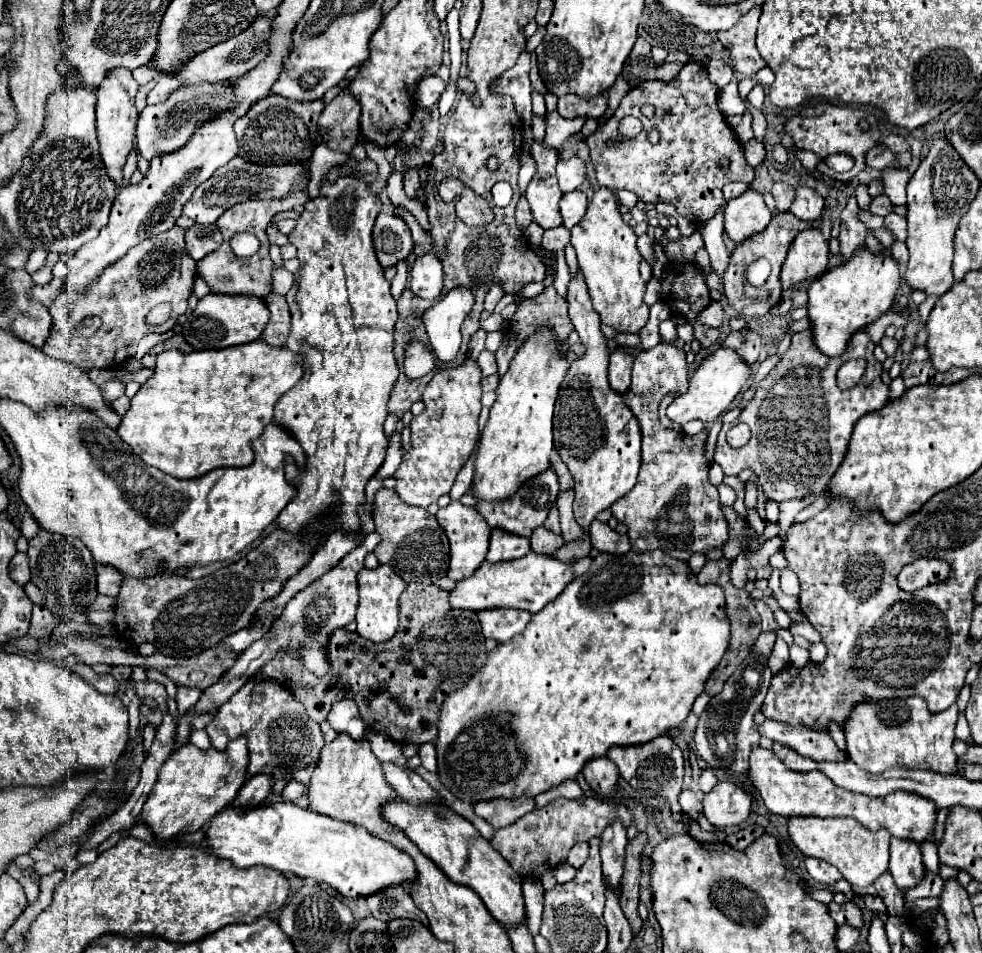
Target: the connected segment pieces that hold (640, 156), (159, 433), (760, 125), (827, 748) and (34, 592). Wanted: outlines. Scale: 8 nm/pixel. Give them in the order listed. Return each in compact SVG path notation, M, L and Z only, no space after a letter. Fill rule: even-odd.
M687 62L685 66L683 66L683 70L671 80L671 82L659 82L659 80L655 80L655 82L649 82L649 86L635 86L635 88L631 88L629 92L627 92L627 96L621 100L621 106L617 108L617 112L615 112L615 116L611 116L611 120L607 120L595 134L591 134L589 136L589 140L587 140L587 144L589 144L589 148L591 148L591 162L593 162L593 166L595 166L595 172L597 172L597 182L599 182L599 186L605 186L605 188L609 188L609 190L631 190L631 192L635 192L637 194L637 198L641 200L641 202L651 202L651 204L657 204L657 202L671 202L675 208L677 208L677 212L681 214L681 216L685 216L687 220L691 220L693 224L703 224L703 222L707 222L707 220L711 220L715 214L717 214L717 210L721 208L721 206L725 206L727 204L727 200L723 198L723 192L721 192L721 188L727 184L727 182L733 182L733 180L743 180L743 182L747 182L747 184L751 184L753 182L753 174L755 174L755 170L747 164L747 160L743 158L743 148L741 148L741 144L739 144L739 140L735 138L735 134L733 134L733 130L727 126L727 122L725 122L725 116L721 114L721 110L717 108L717 86L713 86L711 82L709 82L709 78L707 78L707 72L705 72L705 68L701 66L701 64L697 64L697 62ZM643 104L651 104L653 108L655 108L655 114L653 114L653 118L647 118L647 116L643 116L641 114L641 106ZM625 116L637 116L637 118L641 118L641 122L643 122L643 126L645 126L645 130L643 130L643 134L641 136L637 136L635 140L629 140L629 142L619 142L619 132L617 132L617 122L621 120L621 118L625 118ZM651 130L659 130L659 144L657 146L651 146L649 144L649 140L647 140L647 134L651 132ZM607 140L617 140L619 142L619 146L607 146ZM721 156L729 156L729 160L731 160L731 168L727 170L727 172L723 172L721 168L719 168L719 158Z
M253 340L249 344L241 344L241 346L233 346L233 348L223 348L223 350L199 350L199 352L177 352L177 350L165 350L161 352L161 356L157 356L157 366L155 366L155 374L141 386L141 390L131 398L131 408L127 410L127 414L121 420L121 426L117 428L117 434L121 436L123 442L127 442L133 452L137 452L137 456L141 456L141 460L145 460L145 464L159 468L165 474L171 474L175 478L199 478L215 468L225 468L225 466L233 466L233 468L243 468L249 466L255 458L255 452L251 448L251 442L255 438L261 436L263 428L273 420L273 408L279 400L279 396L285 394L285 390L293 388L297 384L297 380L303 376L303 358L297 352L291 352L287 348L279 348L279 346L271 346L265 344L263 340Z
M745 100L745 106L747 106L747 110L749 110L751 116L753 116L753 132L755 132L755 138L757 138L757 140L763 140L763 138L765 138L765 130L767 130L767 122L765 122L763 112L761 112L761 110L755 110L755 108L749 104L749 100Z
M765 720L759 726L759 734L765 738L771 738L773 742L785 744L791 750L795 750L801 756L811 758L815 762L847 760L847 756L835 746L833 738L825 730L815 730L815 728L805 728L805 726L789 726L789 724Z
M30 581L25 586L23 586L23 589L33 604L44 605L45 597L39 588L35 586L35 584Z

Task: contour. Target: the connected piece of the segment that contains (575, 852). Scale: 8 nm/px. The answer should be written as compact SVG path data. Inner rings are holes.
M581 842L581 844L575 844L571 850L569 850L569 858L567 862L573 866L573 868L581 868L585 864L589 856L589 844L587 842Z

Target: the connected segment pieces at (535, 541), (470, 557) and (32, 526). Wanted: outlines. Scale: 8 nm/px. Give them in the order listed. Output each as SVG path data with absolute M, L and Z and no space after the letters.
M539 526L531 536L531 550L539 552L539 554L553 554L563 544L565 544L565 540L561 536L545 530L543 526Z
M451 502L449 506L441 508L437 512L437 522L445 530L445 534L449 538L449 546L451 546L451 552L449 552L451 558L449 558L449 572L447 572L447 576L451 580L455 580L455 582L473 576L473 572L483 564L483 560L487 556L491 528L485 524L483 516L475 508L463 506L461 502Z
M31 516L23 518L23 524L21 524L21 532L23 532L23 536L25 536L27 540L31 540L31 536L35 536L39 530L41 530L41 528L39 528L39 524L37 524L37 522L35 522Z

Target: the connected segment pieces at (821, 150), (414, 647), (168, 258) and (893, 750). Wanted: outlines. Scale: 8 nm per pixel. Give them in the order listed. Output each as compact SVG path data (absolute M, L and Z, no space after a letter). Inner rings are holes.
M819 102L815 106L807 106L803 108L799 114L795 114L793 118L787 120L785 124L785 132L791 136L793 144L801 150L811 150L815 152L821 162L817 164L817 170L823 176L835 178L835 180L849 180L855 178L863 168L865 168L865 154L877 144L879 140L879 130L877 130L877 120L875 116L863 112L863 110L853 110L853 108L845 108L845 106L833 106L829 102ZM865 120L869 124L869 130L861 130L859 122ZM831 154L849 154L855 160L855 166L849 172L835 172L829 166L825 166L825 158Z
M409 584L405 592L399 598L399 612L401 616L409 616L409 630L401 628L395 632L395 636L387 642L375 644L365 638L361 638L357 632L347 630L335 630L329 638L329 664L331 672L327 678L315 678L309 670L303 668L303 662L299 660L299 652L285 652L281 650L273 660L269 660L261 672L265 672L267 678L277 680L279 684L287 686L291 694L305 704L307 714L315 722L323 722L331 710L333 702L339 702L343 698L351 698L357 702L359 712L371 732L385 734L397 744L423 744L433 742L437 738L437 716L441 702L445 696L457 688L463 688L465 682L485 664L487 650L485 650L485 636L481 636L481 626L477 620L477 612L469 610L457 610L449 604L449 590L443 590L435 584Z
M175 226L163 234L157 234L153 238L143 240L141 244L137 244L135 248L131 248L121 260L117 260L115 264L111 264L109 268L105 268L105 272L95 280L93 288L89 288L85 294L73 294L73 292L59 292L55 302L51 304L49 312L53 316L55 326L59 328L59 334L51 334L49 340L45 342L45 346L41 348L47 356L51 358L61 358L65 362L75 364L81 370L91 370L91 368L117 368L121 362L125 362L127 358L131 358L135 354L135 344L149 332L167 332L167 330L151 330L151 326L147 326L145 316L159 304L159 302L169 302L171 304L171 318L169 318L169 328L173 328L171 324L177 322L177 318L181 314L185 314L187 310L187 298L193 290L193 282L195 282L195 274L197 274L197 262L185 252L185 244L183 244L183 228ZM85 316L101 316L103 318L103 326L91 336L85 338L75 330L75 326L81 322L81 318Z
M913 696L913 698L895 698L895 700L885 700L885 702L865 702L857 706L849 720L845 722L845 736L847 736L847 748L849 748L849 758L863 768L865 772L871 774L881 774L885 768L891 766L905 766L905 768L929 768L933 772L941 774L959 774L957 770L957 756L953 752L953 740L955 740L955 724L957 724L957 706L941 712L941 714L931 714L927 710L927 704L923 698Z

